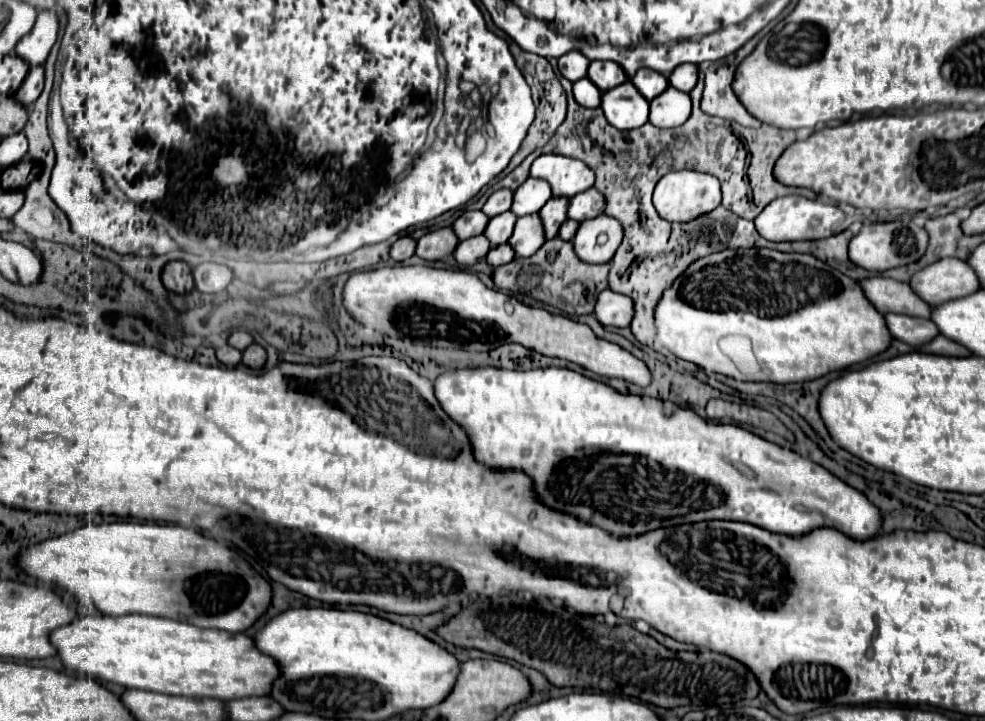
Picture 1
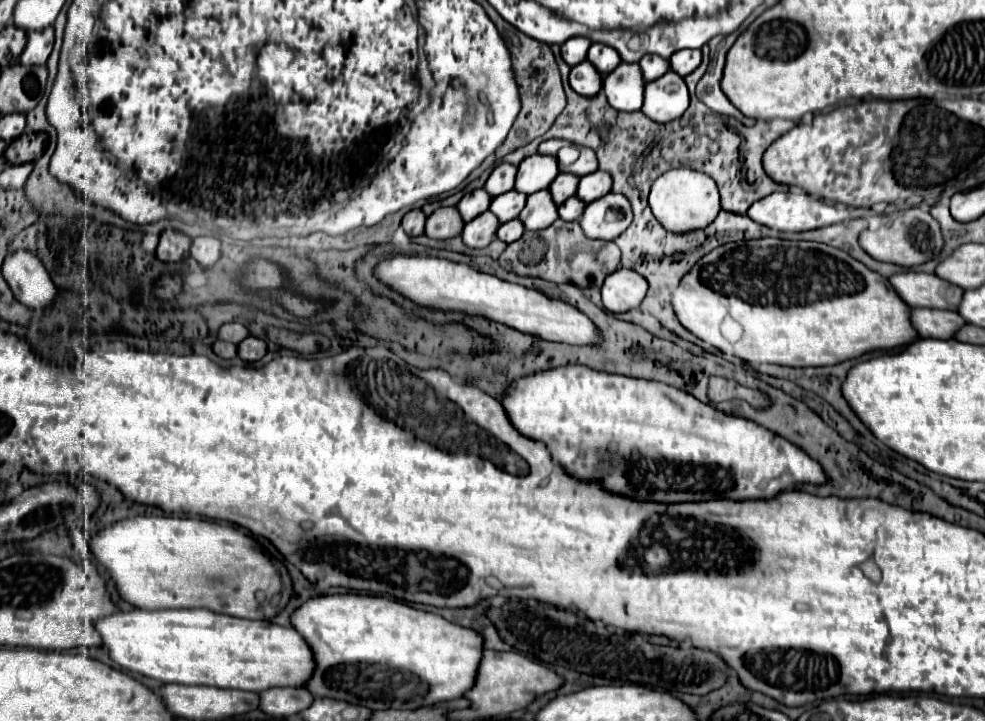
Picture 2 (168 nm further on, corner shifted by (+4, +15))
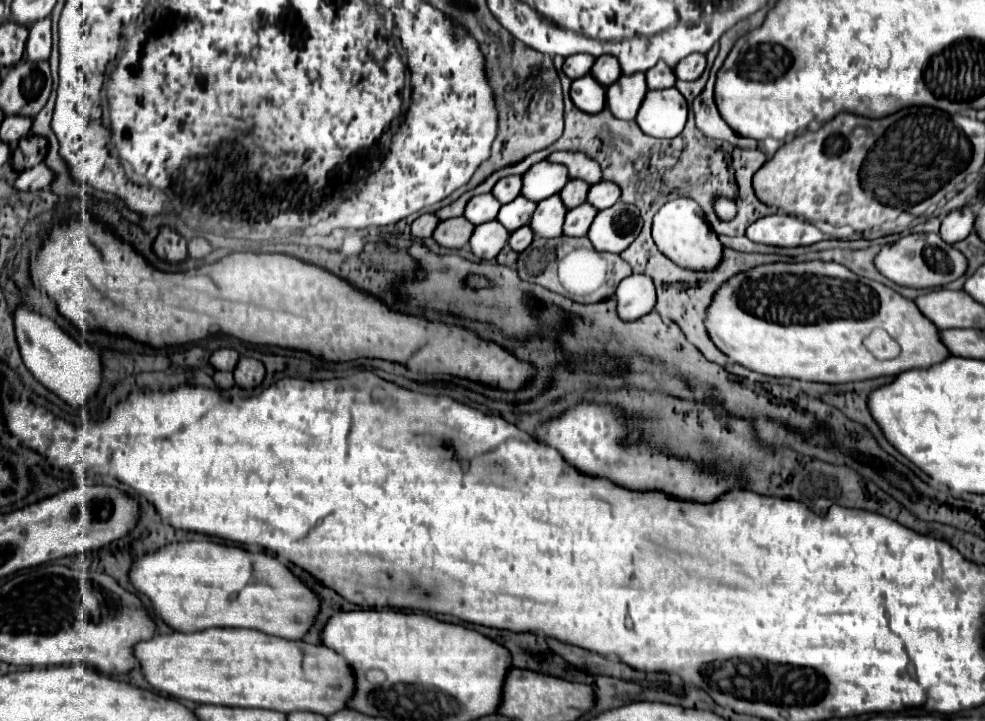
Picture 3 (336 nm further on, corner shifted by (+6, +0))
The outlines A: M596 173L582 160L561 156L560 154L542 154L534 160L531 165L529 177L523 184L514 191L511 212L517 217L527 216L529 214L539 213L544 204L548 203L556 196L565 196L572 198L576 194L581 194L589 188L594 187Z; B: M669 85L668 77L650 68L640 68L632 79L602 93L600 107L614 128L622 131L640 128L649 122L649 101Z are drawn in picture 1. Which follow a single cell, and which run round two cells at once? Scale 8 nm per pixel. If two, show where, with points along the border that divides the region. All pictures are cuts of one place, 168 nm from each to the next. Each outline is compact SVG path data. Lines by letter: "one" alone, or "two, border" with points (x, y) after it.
A: two, border (529, 177), (543, 179), (550, 187), (550, 193), (553, 196)
B: two, border (631, 79), (630, 81), (633, 85), (649, 100)

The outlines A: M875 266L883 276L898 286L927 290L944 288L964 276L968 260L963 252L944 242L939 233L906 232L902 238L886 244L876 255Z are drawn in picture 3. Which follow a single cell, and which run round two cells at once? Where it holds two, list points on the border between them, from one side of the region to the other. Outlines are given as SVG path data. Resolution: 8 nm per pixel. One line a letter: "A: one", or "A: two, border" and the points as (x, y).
A: one

